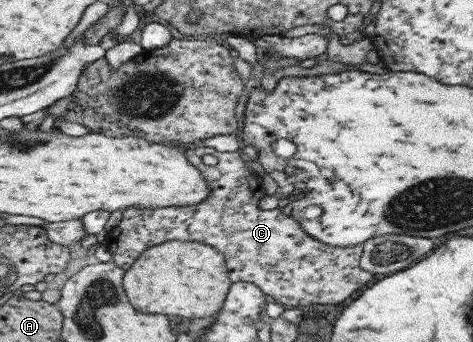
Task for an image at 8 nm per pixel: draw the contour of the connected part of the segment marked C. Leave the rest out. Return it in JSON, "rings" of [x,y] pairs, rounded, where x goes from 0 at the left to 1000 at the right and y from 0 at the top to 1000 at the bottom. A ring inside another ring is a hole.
{"rings":[[[429,421],[425,427],[414,427],[410,436],[387,436],[387,447],[391,450],[393,468],[412,485],[412,494],[419,494],[419,503],[438,526],[438,541],[442,544],[442,570],[429,591],[421,591],[419,596],[404,596],[402,602],[349,602],[342,614],[266,614],[262,626],[258,626],[258,643],[243,667],[218,693],[218,719],[224,722],[228,737],[233,737],[235,754],[241,763],[239,772],[252,778],[260,792],[264,792],[279,766],[283,766],[283,754],[300,737],[300,731],[309,731],[309,725],[317,725],[317,719],[326,719],[326,713],[338,713],[338,708],[355,708],[364,702],[376,705],[404,705],[404,708],[423,708],[436,719],[444,719],[452,725],[463,743],[469,743],[474,754],[476,781],[480,789],[482,816],[486,816],[486,827],[495,825],[512,825],[512,827],[531,827],[537,836],[545,839],[562,871],[569,880],[590,886],[594,895],[605,898],[636,898],[636,895],[655,895],[655,889],[715,889],[723,883],[723,877],[736,871],[744,860],[744,854],[757,848],[757,842],[765,839],[765,833],[774,830],[784,819],[791,807],[784,795],[774,795],[759,781],[759,754],[765,743],[765,719],[748,716],[740,722],[698,722],[693,716],[685,716],[685,711],[677,705],[668,705],[668,699],[647,687],[630,649],[617,640],[617,632],[600,632],[594,626],[590,608],[573,611],[573,614],[552,614],[545,608],[545,588],[560,570],[558,553],[552,550],[552,523],[539,512],[539,506],[531,506],[522,494],[522,477],[518,468],[510,468],[512,450],[507,439],[495,444],[461,444],[446,430],[436,430]],[[431,450],[448,450],[459,462],[459,477],[450,485],[440,485],[427,477],[427,456]]]}

